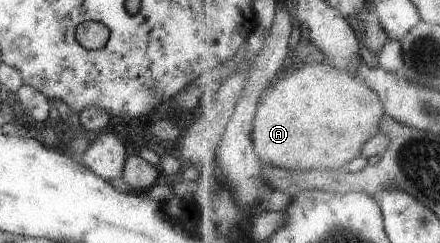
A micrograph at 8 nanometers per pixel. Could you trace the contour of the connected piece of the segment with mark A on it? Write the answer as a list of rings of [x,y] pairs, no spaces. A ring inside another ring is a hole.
[[[313,62],[311,64],[305,64],[305,66],[289,70],[288,74],[283,78],[283,80],[278,82],[273,86],[273,88],[271,88],[271,90],[269,89],[264,94],[259,103],[254,120],[254,147],[263,164],[265,165],[273,165],[276,167],[293,170],[342,169],[345,164],[349,164],[349,162],[351,162],[351,160],[355,160],[357,156],[362,156],[365,144],[382,132],[382,122],[384,121],[385,117],[386,108],[381,100],[381,97],[379,97],[378,94],[359,76],[350,75],[347,71],[344,71],[343,69],[340,69],[329,62]]]

